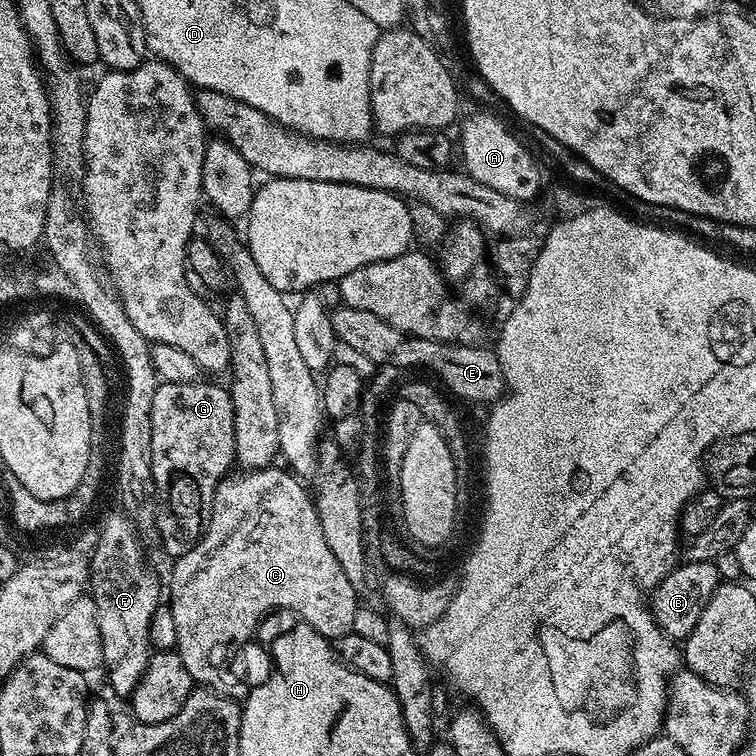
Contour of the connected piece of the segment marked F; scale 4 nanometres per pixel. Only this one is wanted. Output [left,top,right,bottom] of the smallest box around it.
[90,514,162,698]

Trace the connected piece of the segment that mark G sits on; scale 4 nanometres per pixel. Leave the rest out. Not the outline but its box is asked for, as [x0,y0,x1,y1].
[150,378,236,480]

